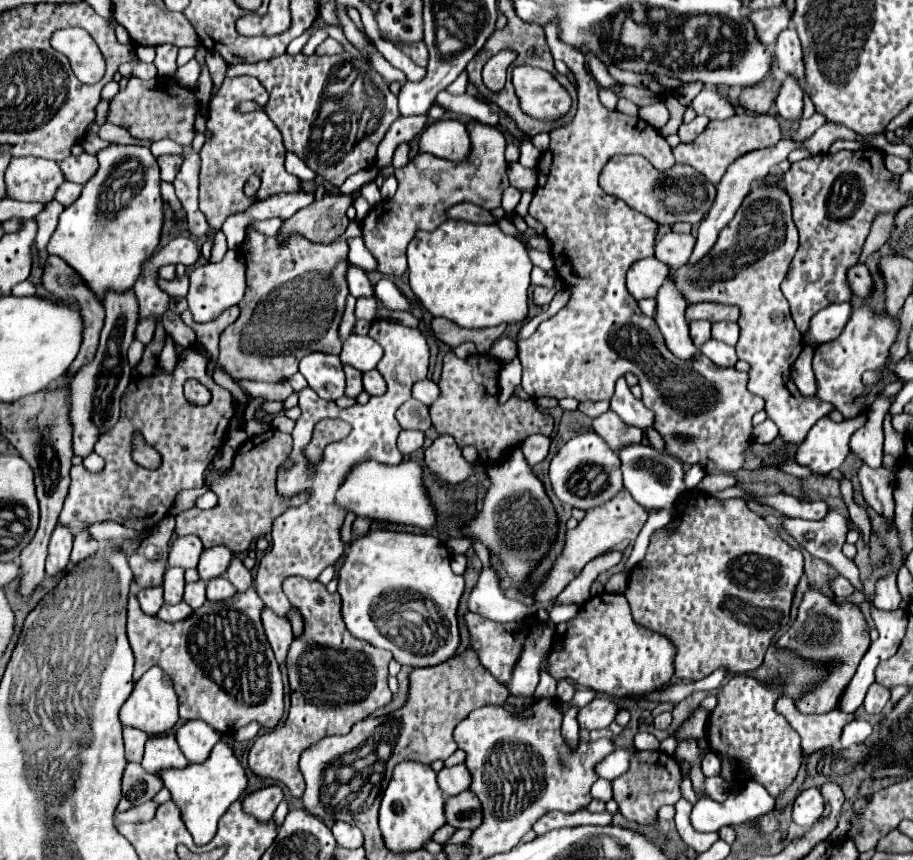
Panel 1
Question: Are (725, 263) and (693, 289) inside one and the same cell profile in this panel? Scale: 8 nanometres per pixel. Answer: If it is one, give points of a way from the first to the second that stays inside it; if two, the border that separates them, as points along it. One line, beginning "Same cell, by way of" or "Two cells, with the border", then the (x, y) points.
Same cell, by way of (708, 275)

